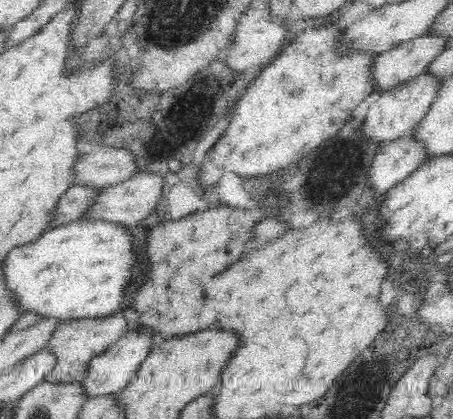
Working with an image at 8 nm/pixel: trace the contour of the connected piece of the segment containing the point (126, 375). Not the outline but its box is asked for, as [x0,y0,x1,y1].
[77,330,153,399]

